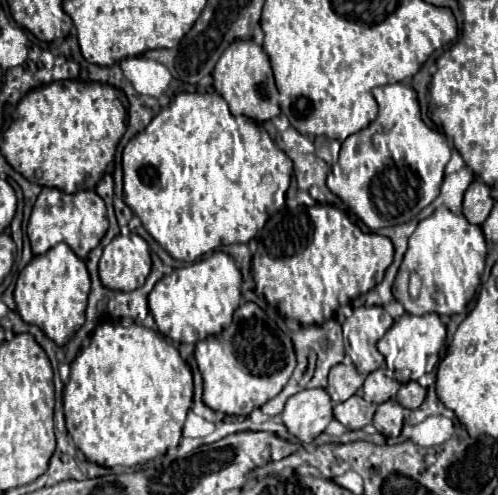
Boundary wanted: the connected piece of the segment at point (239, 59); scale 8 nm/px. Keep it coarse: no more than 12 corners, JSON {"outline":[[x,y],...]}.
{"outline":[[234,40],[212,72],[234,116],[280,114],[270,58]]}

